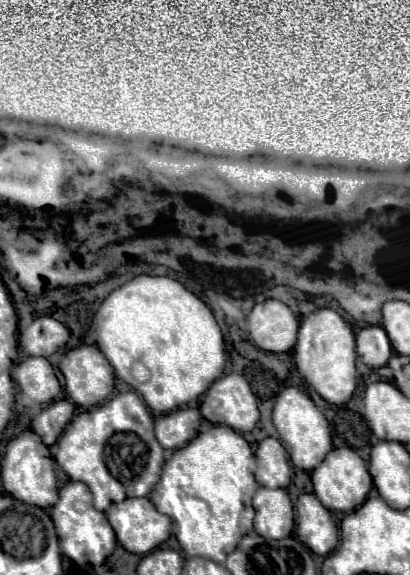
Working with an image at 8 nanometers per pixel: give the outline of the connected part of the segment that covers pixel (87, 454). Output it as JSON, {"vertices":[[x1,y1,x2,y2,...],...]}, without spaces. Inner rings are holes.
{"vertices":[[127,391,75,415,57,441,55,461,73,481,87,483,93,493,93,505,105,511,109,503,121,502,126,497,147,497,163,465,163,447,153,435,153,417,143,399],[149,451,151,459,147,457]]}

